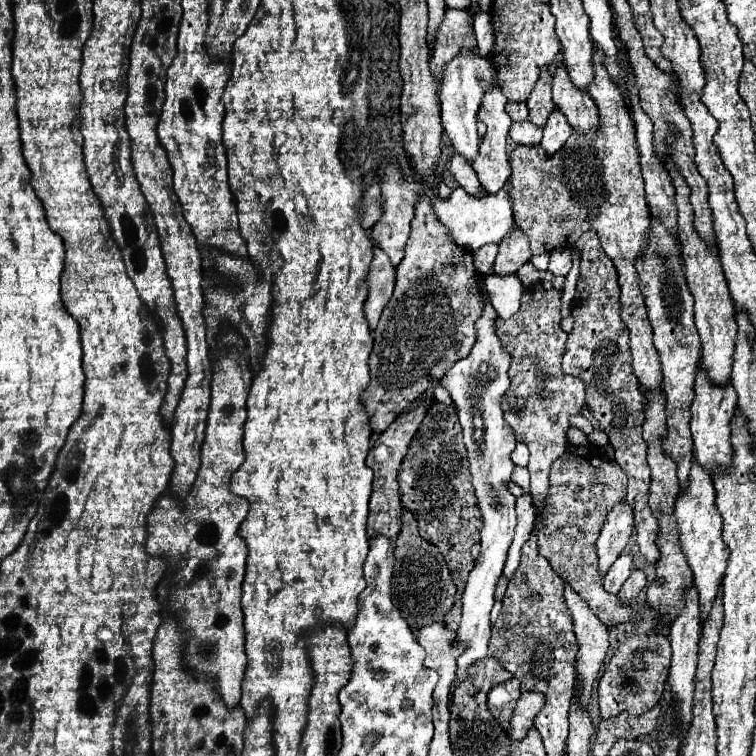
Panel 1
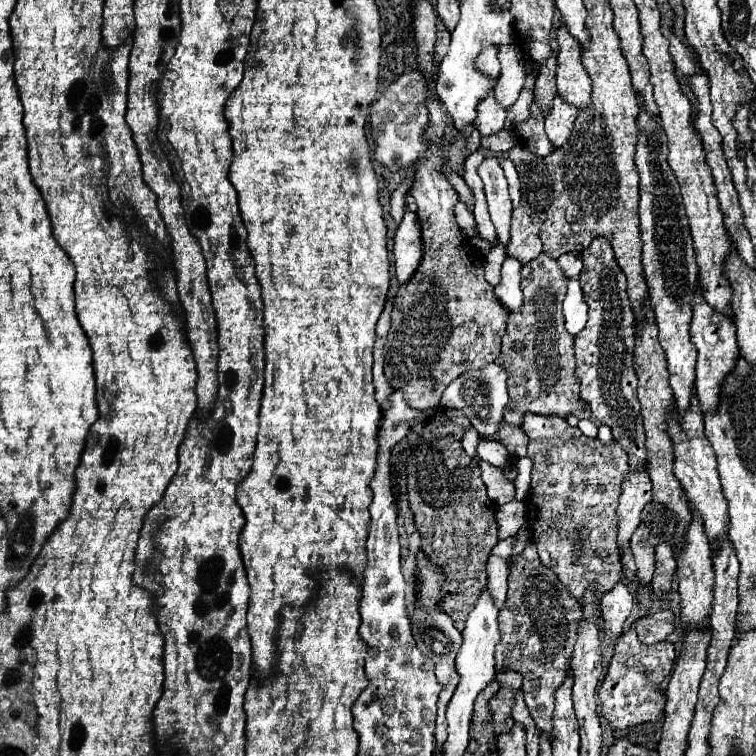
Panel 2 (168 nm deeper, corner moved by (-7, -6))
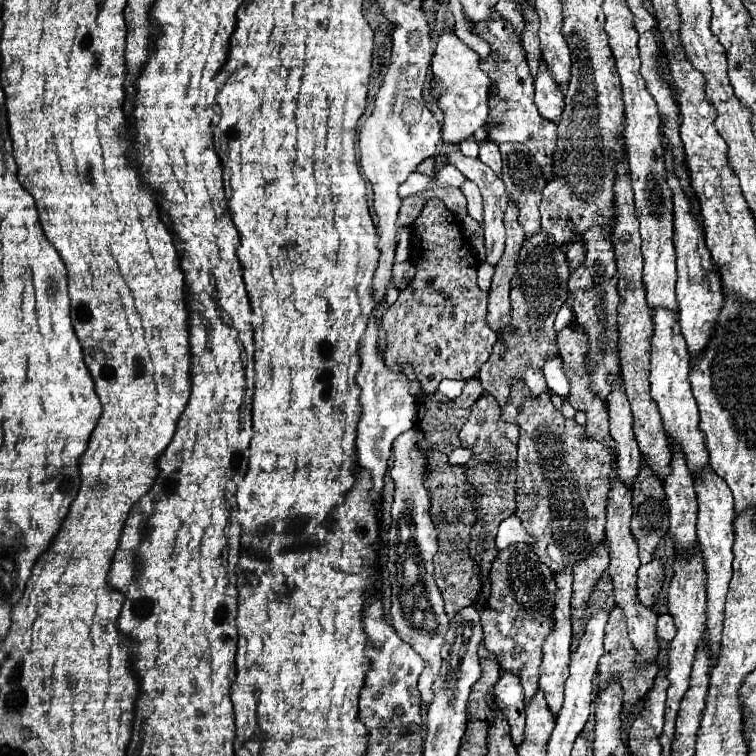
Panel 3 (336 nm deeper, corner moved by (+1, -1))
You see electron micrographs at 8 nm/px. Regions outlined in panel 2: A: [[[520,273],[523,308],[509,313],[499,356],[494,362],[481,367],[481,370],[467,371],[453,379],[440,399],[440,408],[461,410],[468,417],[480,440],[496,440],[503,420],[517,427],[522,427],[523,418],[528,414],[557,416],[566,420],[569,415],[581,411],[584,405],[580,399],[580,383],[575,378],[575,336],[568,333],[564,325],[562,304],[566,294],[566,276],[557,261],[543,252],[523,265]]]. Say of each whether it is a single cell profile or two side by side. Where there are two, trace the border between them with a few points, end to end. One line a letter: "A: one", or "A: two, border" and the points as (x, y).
A: two, border (494, 362), (500, 364), (507, 374), (505, 384), (508, 399), (502, 413), (504, 419)

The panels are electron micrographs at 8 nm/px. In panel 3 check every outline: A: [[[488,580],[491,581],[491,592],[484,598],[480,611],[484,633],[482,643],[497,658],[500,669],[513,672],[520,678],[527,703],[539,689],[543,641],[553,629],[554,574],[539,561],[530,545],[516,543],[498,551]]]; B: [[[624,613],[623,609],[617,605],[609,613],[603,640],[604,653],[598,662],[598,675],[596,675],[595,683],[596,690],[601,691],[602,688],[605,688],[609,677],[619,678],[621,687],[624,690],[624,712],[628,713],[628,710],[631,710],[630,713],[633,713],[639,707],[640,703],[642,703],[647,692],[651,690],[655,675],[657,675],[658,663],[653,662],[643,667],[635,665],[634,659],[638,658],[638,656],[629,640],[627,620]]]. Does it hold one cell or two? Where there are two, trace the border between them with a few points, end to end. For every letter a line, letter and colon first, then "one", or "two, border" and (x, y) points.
A: one
B: one

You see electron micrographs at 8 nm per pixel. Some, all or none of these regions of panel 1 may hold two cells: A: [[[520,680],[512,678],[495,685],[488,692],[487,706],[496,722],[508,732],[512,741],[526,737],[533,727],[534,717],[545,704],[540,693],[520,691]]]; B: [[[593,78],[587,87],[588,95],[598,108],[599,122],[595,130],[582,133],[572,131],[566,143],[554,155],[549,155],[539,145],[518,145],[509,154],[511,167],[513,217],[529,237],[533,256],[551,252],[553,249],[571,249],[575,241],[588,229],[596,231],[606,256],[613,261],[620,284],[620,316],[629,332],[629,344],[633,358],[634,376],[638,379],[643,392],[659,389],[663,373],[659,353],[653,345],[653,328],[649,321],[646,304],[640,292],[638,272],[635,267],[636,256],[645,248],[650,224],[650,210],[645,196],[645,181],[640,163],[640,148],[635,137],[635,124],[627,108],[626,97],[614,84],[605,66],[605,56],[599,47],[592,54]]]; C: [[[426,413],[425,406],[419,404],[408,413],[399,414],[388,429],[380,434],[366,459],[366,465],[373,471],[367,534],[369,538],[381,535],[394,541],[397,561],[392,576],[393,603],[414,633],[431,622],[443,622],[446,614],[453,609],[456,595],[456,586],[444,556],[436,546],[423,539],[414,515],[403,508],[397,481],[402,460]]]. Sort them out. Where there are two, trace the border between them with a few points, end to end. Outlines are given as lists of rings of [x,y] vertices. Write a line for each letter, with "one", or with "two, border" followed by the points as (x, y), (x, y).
A: two, border (521, 693), (510, 714), (509, 730)
B: one
C: two, border (403, 508), (400, 516), (400, 529), (394, 540)

